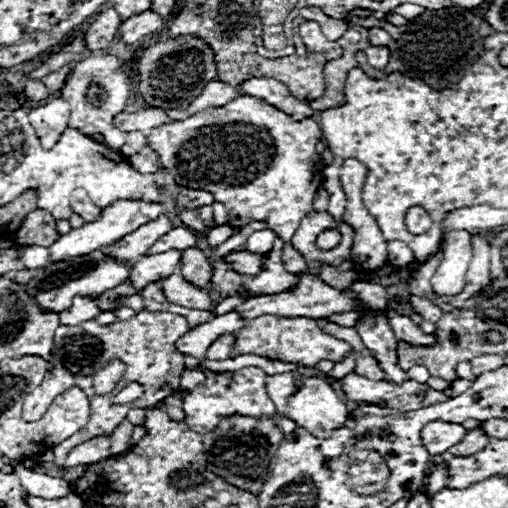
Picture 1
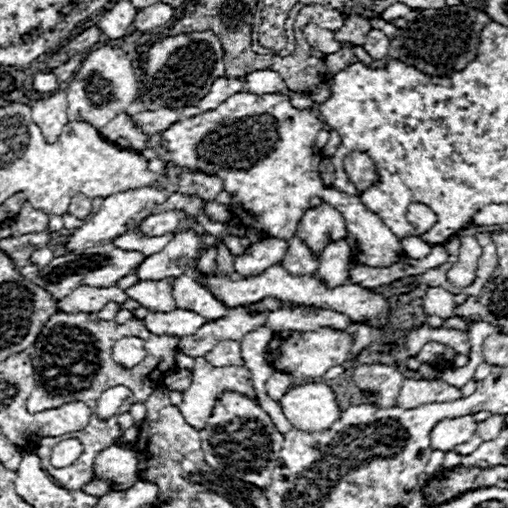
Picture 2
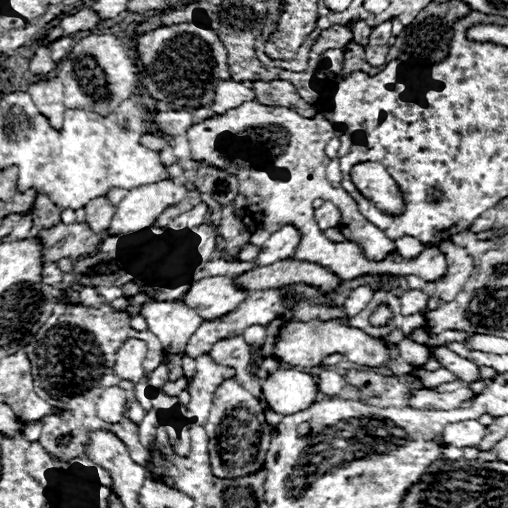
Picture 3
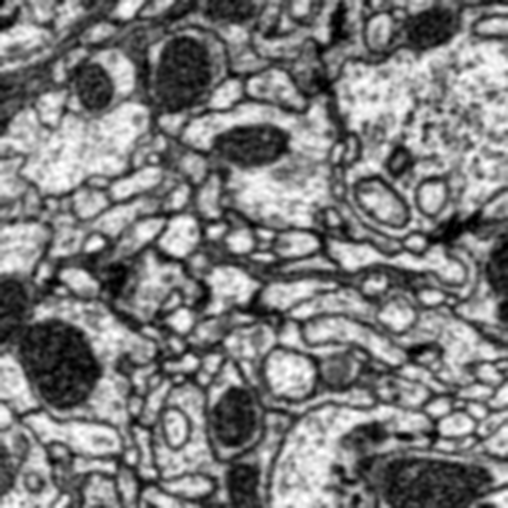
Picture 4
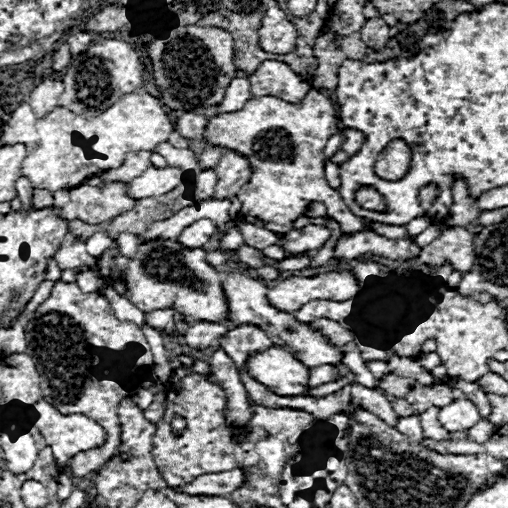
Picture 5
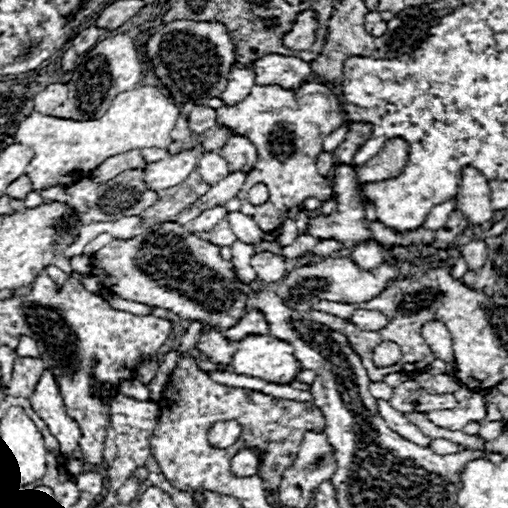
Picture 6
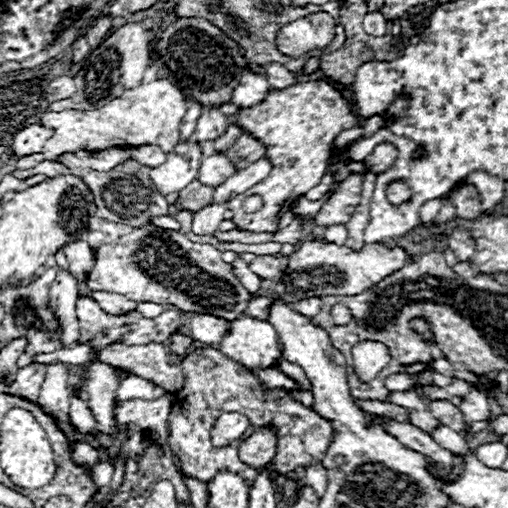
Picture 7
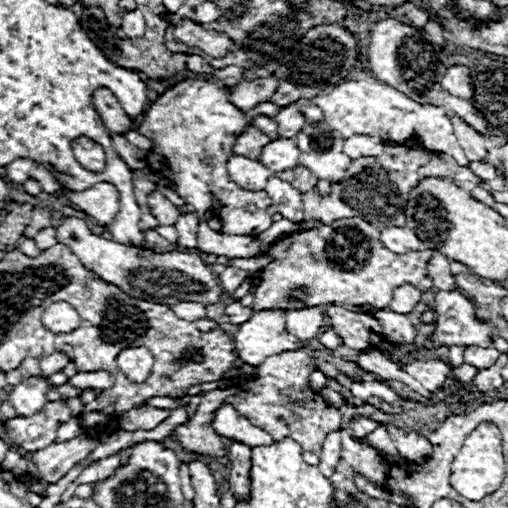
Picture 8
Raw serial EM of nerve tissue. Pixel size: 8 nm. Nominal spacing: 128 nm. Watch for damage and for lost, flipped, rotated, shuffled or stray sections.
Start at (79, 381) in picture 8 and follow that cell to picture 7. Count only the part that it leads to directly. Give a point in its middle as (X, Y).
(397, 383)

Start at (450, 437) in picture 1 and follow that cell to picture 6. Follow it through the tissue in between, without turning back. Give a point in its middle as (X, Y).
(469, 410)

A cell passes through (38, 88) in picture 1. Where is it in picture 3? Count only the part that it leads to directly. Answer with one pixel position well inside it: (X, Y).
(43, 63)

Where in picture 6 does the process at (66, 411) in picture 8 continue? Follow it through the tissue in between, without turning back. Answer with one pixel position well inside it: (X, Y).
(409, 398)

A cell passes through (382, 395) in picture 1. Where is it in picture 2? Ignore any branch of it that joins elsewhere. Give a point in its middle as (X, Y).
(413, 393)

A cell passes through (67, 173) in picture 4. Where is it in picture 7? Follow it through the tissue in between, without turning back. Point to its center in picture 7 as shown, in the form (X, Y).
(152, 113)

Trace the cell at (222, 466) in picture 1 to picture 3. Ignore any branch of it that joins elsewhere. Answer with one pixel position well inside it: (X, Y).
(238, 438)

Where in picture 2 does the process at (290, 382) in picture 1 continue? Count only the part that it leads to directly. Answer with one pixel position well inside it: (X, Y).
(280, 382)

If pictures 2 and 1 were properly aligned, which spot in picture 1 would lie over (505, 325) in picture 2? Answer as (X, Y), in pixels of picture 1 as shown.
(489, 332)

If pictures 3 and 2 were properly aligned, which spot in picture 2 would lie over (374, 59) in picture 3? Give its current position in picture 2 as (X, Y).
(372, 46)

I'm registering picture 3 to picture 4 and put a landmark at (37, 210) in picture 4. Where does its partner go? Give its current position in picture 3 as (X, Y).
(49, 215)

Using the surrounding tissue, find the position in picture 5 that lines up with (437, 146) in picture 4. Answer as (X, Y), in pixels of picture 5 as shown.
(435, 148)

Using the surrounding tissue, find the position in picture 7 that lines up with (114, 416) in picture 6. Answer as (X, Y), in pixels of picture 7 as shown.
(119, 415)

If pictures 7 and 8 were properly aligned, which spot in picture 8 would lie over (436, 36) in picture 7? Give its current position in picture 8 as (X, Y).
(72, 39)

